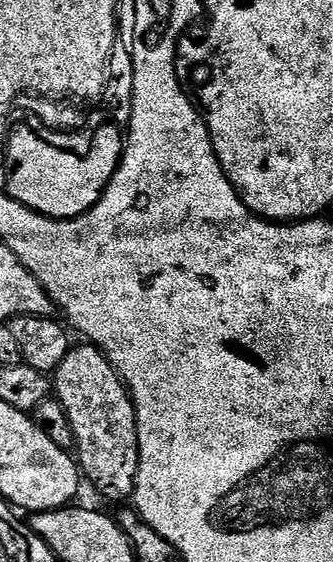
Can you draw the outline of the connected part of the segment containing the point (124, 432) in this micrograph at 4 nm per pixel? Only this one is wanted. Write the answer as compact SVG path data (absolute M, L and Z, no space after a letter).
M88 348L81 354L81 366L71 364L60 367L53 376L53 390L73 426L77 458L84 477L91 480L98 490L107 496L132 495L137 470L140 466L139 439L137 438L136 410L126 384L119 372L109 362L107 355L96 348Z

